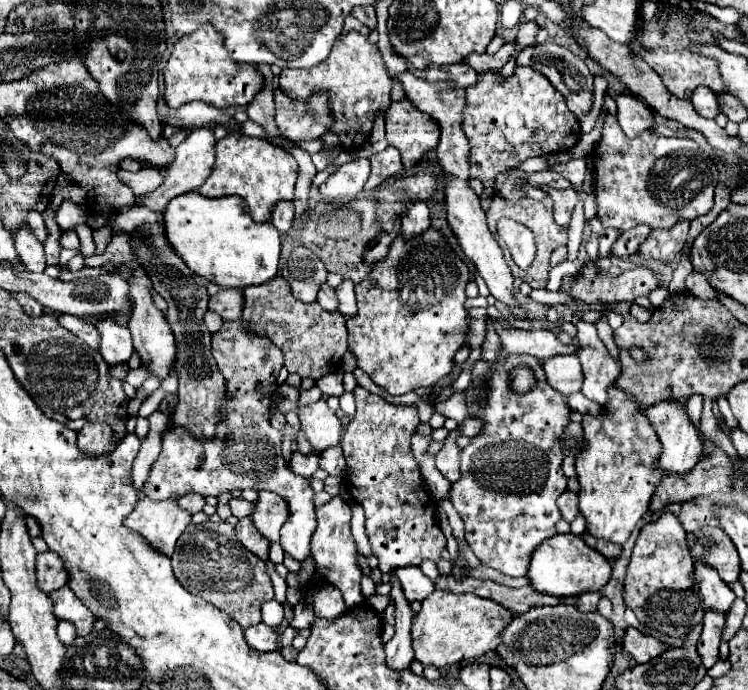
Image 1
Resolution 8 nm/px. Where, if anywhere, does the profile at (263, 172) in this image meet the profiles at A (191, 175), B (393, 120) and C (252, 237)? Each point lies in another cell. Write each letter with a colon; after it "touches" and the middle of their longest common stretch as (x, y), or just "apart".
A: touches (212, 167)
B: apart
C: touches (241, 201)

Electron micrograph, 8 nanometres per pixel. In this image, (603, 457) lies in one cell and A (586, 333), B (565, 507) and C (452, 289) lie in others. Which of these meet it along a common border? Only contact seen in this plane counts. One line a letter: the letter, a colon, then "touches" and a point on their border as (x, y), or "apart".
A: touches (608, 395)
B: touches (576, 502)
C: apart

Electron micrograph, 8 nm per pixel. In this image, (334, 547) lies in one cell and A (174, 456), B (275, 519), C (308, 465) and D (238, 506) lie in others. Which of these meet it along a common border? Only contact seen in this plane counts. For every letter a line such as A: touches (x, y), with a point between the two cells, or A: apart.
A: touches (313, 532)
B: apart
C: apart
D: apart

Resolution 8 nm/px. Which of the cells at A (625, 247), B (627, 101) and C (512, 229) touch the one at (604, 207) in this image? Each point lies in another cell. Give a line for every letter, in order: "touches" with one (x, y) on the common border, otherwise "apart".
A: touches (637, 225)
B: touches (623, 130)
C: apart

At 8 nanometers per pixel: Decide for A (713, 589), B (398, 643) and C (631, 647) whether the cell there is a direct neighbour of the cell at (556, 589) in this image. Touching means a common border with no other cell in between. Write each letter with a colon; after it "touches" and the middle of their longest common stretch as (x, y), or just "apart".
A: apart
B: apart
C: apart

